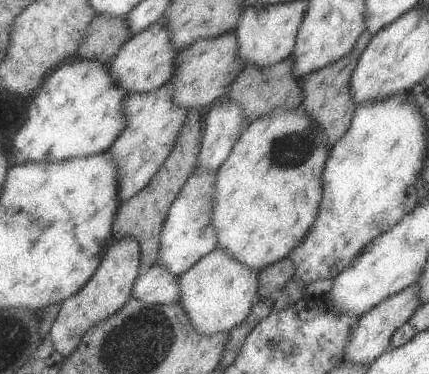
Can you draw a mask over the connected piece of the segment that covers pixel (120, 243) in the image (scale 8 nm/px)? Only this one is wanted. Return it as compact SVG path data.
M122 237L114 241L105 251L100 267L96 269L92 278L88 279L88 283L78 293L61 303L60 312L56 315L56 320L48 335L54 349L64 358L80 345L80 339L84 337L88 329L112 317L133 299L132 287L139 275L141 257L140 243L134 237Z

